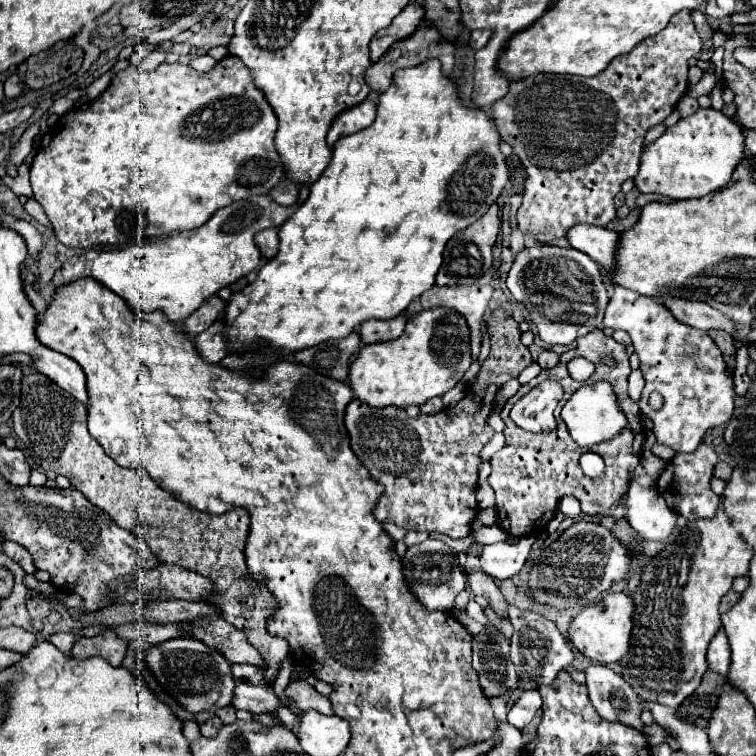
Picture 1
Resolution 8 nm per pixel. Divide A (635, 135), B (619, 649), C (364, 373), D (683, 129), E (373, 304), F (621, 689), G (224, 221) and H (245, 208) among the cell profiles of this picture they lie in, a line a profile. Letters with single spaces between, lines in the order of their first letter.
A
B
C
D
E
F
G H

